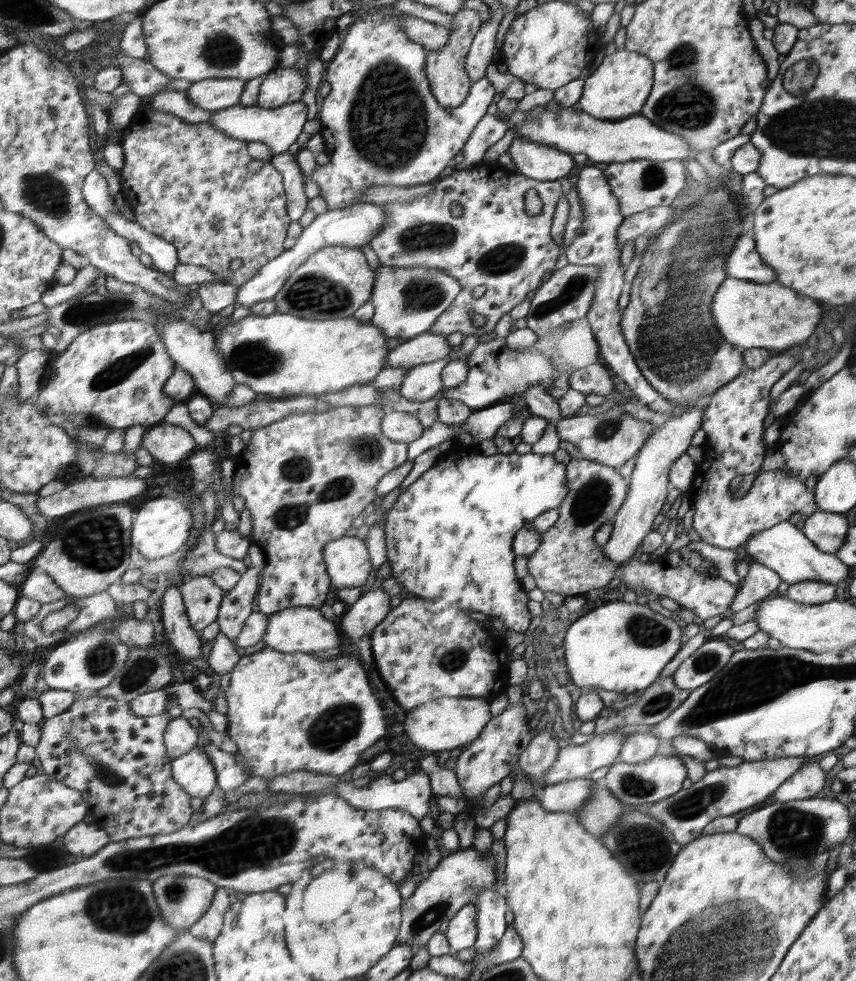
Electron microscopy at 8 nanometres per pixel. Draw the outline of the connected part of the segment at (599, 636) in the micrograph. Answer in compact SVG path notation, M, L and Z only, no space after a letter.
M610 602L606 606L594 609L586 616L578 616L569 626L563 642L567 676L576 686L597 690L634 693L650 688L658 678L662 668L674 658L680 650L682 630L676 621L660 616L648 606L639 603Z

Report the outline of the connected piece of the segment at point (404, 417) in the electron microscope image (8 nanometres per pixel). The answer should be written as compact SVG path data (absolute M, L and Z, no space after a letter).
M390 412L383 417L382 431L396 442L411 443L425 431L420 421L406 412Z

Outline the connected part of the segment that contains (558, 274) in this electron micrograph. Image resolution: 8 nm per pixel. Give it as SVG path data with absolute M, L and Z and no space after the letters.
M569 264L554 270L550 278L536 289L530 302L529 313L525 317L530 330L538 337L550 331L587 316L593 300L595 300L596 282L599 270L596 267Z

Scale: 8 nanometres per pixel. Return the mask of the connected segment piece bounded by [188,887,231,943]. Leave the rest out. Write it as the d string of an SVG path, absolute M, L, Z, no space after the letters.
M218 887L208 910L188 929L188 932L196 938L208 939L208 942L213 943L223 927L224 915L230 908L228 898L230 896L226 889Z

